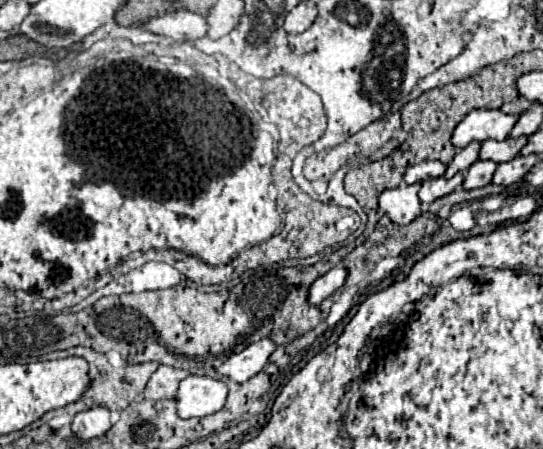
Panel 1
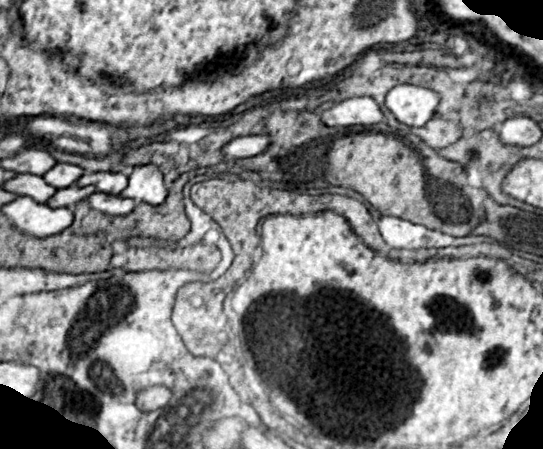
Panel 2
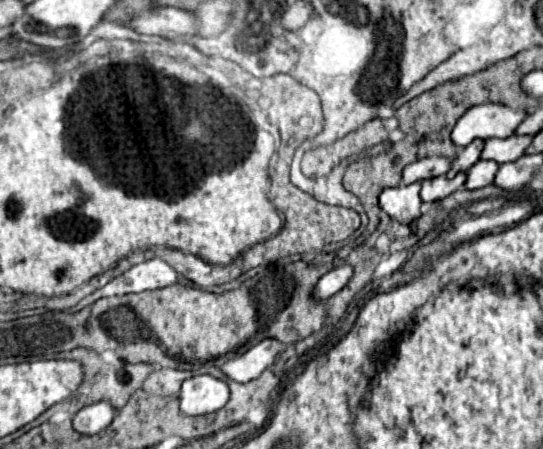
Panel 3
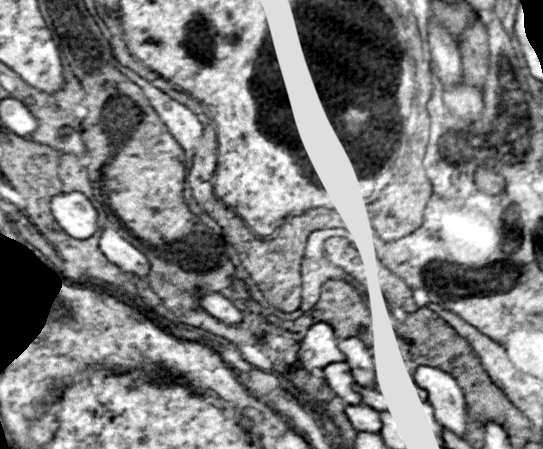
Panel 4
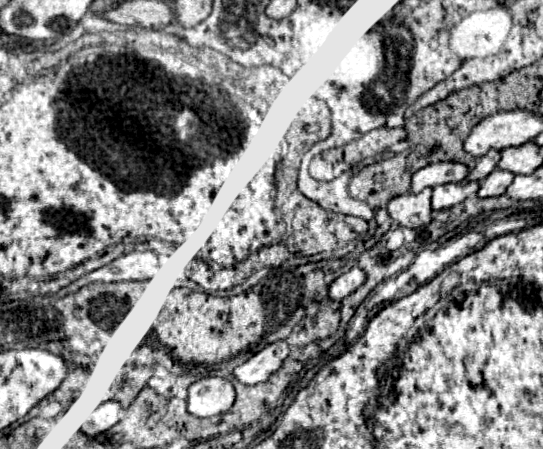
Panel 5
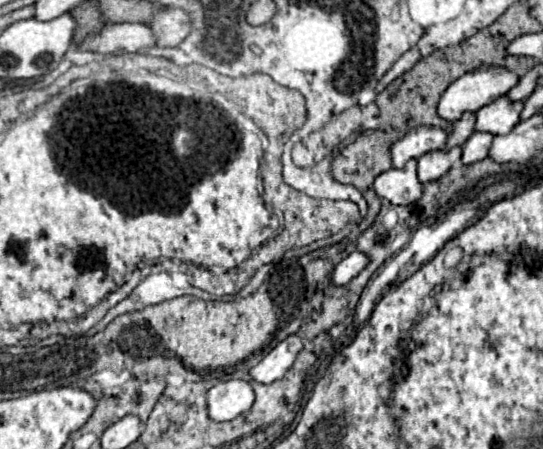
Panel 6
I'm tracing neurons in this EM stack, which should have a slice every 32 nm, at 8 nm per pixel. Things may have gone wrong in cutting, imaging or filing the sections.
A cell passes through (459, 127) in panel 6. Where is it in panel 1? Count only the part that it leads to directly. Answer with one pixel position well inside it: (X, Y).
(462, 162)

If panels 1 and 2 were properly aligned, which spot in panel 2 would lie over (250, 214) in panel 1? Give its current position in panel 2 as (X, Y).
(286, 244)

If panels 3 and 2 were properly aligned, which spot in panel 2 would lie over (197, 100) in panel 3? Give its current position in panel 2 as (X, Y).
(281, 369)

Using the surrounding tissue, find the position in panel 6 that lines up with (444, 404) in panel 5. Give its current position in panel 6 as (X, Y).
(454, 372)

